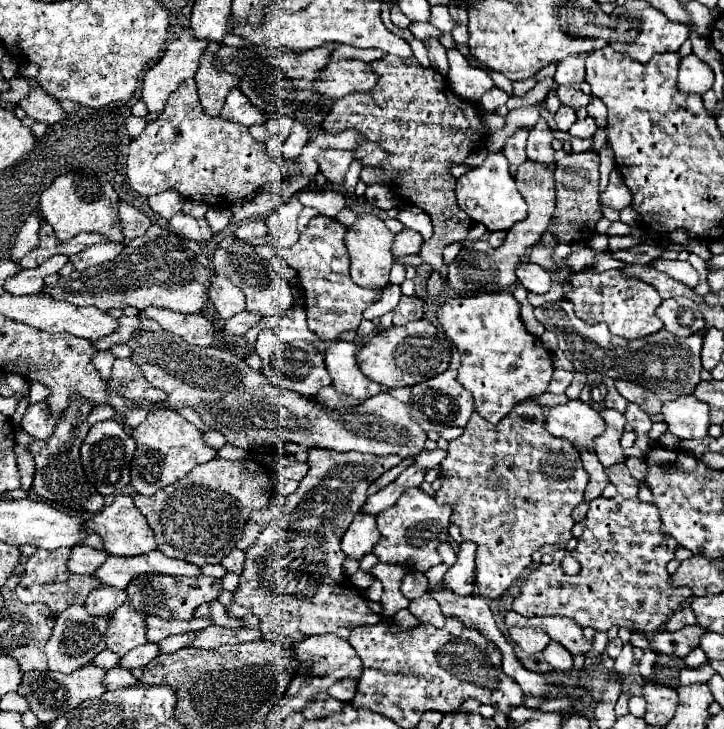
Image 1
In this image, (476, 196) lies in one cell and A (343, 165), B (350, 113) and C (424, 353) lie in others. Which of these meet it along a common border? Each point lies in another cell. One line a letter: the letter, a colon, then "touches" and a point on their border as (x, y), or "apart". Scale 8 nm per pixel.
A: apart
B: touches (458, 204)
C: apart

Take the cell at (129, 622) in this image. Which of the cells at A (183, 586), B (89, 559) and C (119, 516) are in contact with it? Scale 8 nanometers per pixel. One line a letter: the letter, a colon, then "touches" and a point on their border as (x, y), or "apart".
A: touches (135, 609)
B: apart
C: apart

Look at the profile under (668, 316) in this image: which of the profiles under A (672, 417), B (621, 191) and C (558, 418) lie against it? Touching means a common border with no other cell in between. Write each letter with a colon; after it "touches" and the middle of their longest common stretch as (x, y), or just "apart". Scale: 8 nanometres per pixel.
A: apart
B: apart
C: apart

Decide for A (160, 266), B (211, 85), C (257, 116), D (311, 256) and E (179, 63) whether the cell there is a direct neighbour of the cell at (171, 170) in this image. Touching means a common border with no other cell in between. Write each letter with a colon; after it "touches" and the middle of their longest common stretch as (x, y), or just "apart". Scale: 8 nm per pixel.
A: apart
B: touches (200, 101)
C: touches (233, 121)
D: apart
E: touches (172, 92)

